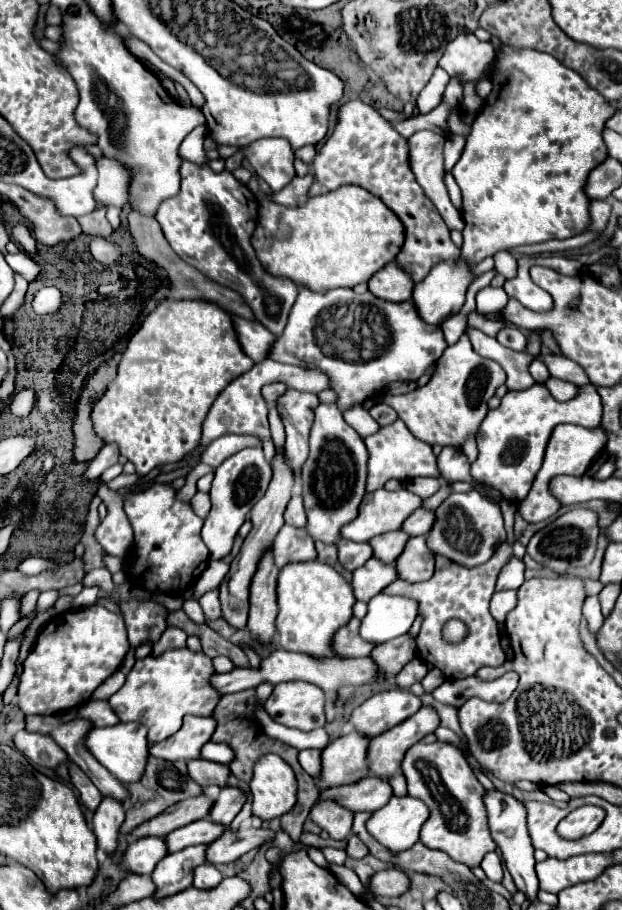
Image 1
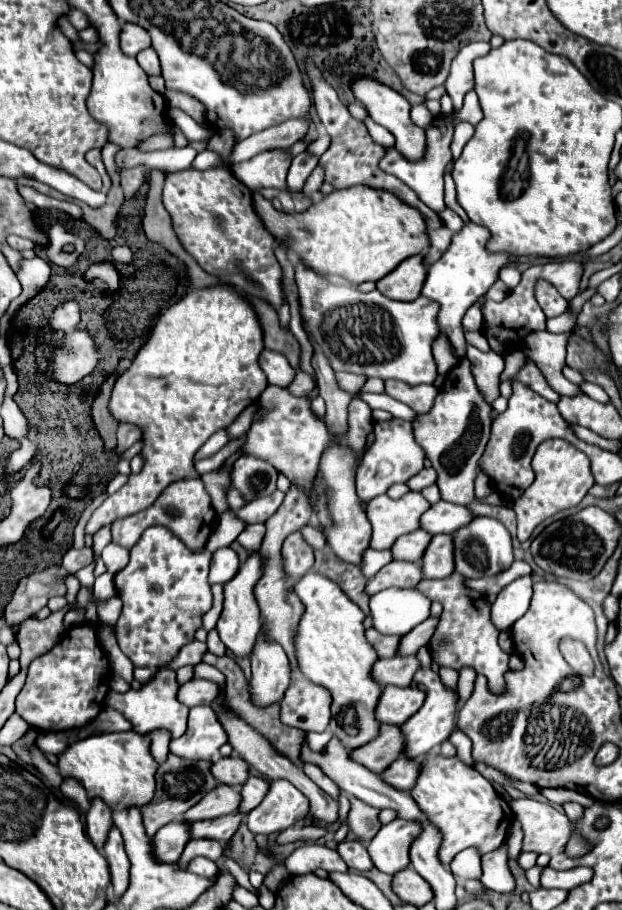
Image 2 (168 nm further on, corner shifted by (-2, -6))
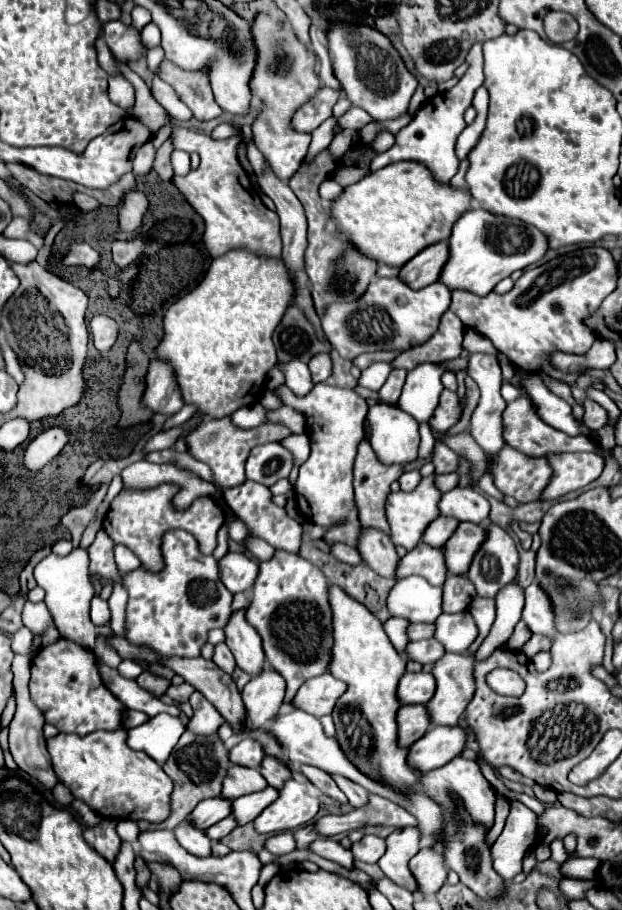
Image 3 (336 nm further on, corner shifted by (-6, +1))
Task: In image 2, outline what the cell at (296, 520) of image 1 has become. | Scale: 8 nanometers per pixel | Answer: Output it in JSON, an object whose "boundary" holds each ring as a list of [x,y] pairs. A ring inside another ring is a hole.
{"boundary":[[[306,525],[306,527],[300,529],[300,533],[304,535],[304,539],[306,539],[314,549],[326,549],[326,547],[328,547],[328,545],[326,545],[326,537],[324,537],[324,533],[320,533],[316,527]]]}

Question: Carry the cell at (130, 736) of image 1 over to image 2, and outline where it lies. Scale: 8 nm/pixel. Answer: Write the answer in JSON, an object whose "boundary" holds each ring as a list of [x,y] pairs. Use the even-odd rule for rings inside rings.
{"boundary":[[[136,731],[124,733],[98,733],[80,739],[58,755],[58,773],[76,779],[88,793],[88,799],[102,799],[112,811],[144,807],[154,799],[156,791],[156,761],[150,755],[150,741]]]}

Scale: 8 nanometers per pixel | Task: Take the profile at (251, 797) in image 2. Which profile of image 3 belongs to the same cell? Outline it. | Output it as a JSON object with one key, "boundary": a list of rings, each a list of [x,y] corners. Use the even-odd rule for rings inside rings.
{"boundary":[[[264,758],[262,760],[262,764],[260,764],[260,774],[266,778],[266,782],[272,786],[272,788],[276,788],[276,790],[280,790],[282,786],[284,786],[284,782],[292,776],[290,774],[290,770],[284,766],[284,764],[278,764],[274,758]]]}

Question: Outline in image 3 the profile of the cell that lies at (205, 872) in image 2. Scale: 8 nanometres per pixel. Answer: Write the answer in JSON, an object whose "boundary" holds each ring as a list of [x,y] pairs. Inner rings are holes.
{"boundary":[[[188,820],[180,822],[176,828],[174,828],[174,834],[176,834],[176,840],[178,844],[194,854],[194,856],[200,856],[200,858],[206,858],[206,856],[212,856],[212,848],[210,848],[210,840],[204,836],[202,830],[196,830]]]}

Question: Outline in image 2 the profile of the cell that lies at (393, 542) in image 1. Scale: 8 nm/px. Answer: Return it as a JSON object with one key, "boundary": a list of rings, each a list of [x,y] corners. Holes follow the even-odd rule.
{"boundary":[[[418,529],[414,533],[408,533],[408,535],[402,535],[394,547],[392,547],[392,553],[394,553],[394,559],[400,559],[400,561],[412,561],[412,563],[420,563],[428,543],[430,543],[432,535]]]}

